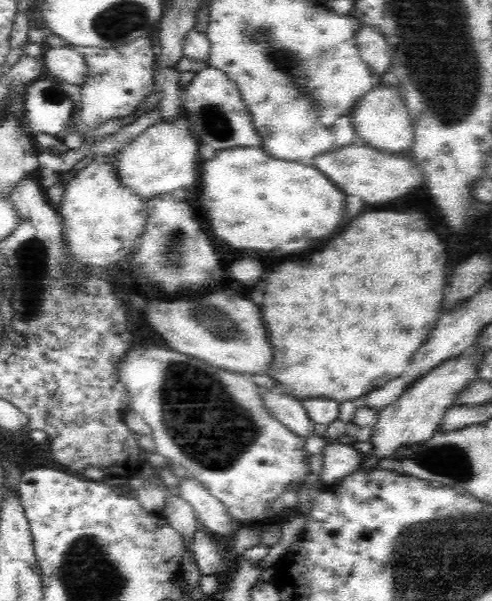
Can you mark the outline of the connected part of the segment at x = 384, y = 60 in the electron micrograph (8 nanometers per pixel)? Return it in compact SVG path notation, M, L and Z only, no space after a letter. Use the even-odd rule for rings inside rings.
M361 25L359 31L355 33L355 41L357 41L357 47L361 51L363 61L379 77L383 73L387 73L389 67L393 67L393 51L391 51L391 45L389 45L387 37L383 37L383 33L379 33L379 29L373 29L369 25Z

